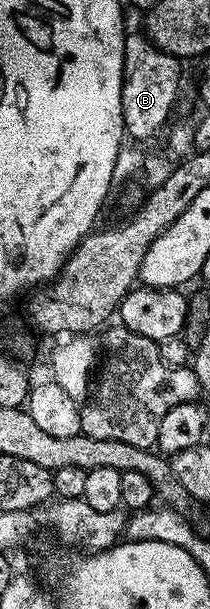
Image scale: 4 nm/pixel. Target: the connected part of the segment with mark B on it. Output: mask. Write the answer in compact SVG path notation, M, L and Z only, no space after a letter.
M130 31L124 42L124 70L123 70L123 122L126 133L137 140L149 140L161 127L166 127L165 122L173 112L173 103L181 92L181 66L180 59L157 51L152 41L140 31Z

